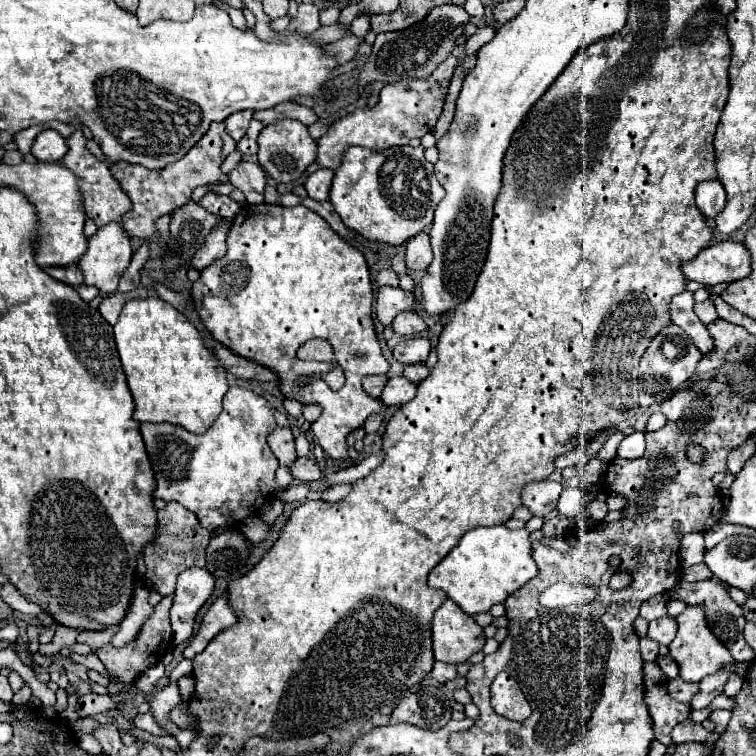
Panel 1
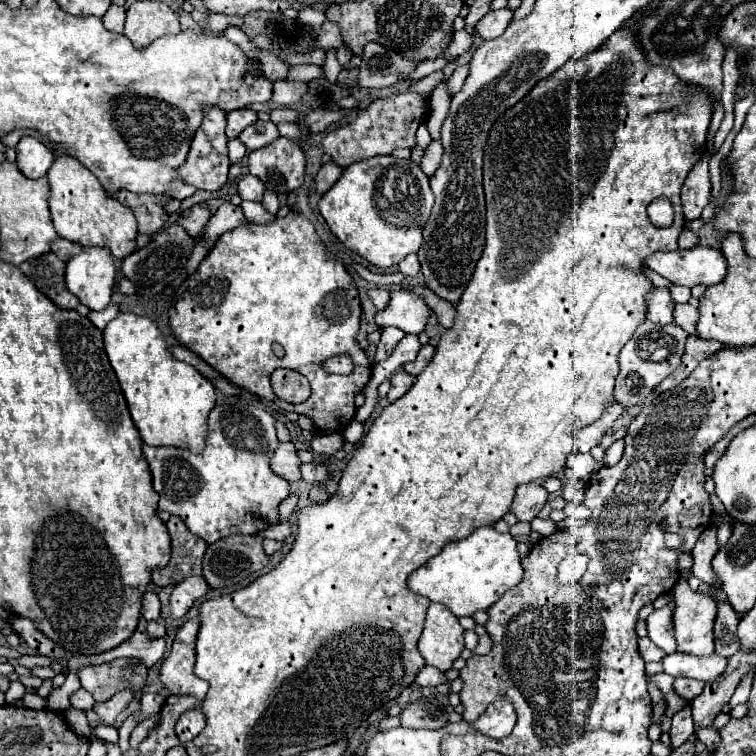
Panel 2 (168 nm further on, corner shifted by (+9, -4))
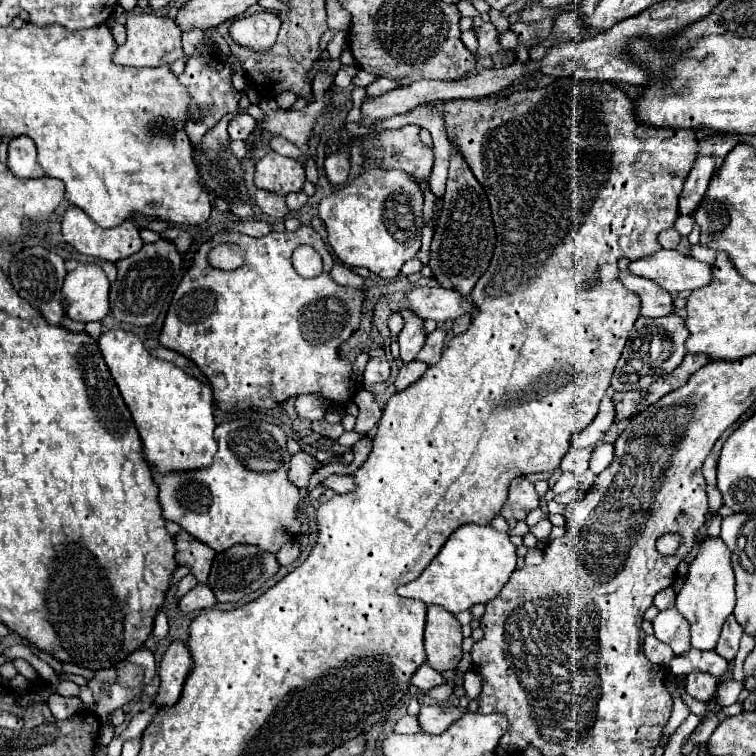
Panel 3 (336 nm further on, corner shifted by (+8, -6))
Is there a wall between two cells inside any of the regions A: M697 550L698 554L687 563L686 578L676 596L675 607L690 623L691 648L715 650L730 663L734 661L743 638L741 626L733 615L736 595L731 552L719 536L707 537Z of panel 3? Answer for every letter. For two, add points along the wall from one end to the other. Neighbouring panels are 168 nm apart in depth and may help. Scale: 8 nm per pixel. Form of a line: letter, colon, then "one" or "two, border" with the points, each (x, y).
A: two, border (732, 615), (725, 620), (721, 627), (713, 649)

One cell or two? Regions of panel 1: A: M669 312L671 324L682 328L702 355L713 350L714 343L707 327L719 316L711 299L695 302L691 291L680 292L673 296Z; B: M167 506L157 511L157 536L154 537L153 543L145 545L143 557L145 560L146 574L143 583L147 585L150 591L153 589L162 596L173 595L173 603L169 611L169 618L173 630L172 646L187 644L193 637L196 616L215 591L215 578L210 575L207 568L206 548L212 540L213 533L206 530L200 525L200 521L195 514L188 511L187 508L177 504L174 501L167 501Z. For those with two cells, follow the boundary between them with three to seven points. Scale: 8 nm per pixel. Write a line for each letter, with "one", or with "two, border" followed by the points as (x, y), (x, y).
A: two, border (695, 302), (692, 309), (695, 315), (707, 326)
B: two, border (204, 567), (194, 565), (185, 569), (176, 578), (173, 594)

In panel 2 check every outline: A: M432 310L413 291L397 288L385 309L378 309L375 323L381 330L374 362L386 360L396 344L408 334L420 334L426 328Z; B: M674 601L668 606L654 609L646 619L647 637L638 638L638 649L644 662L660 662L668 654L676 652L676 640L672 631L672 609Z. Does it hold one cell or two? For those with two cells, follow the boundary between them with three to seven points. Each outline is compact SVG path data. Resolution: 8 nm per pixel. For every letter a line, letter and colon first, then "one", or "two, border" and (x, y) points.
A: two, border (380, 328), (393, 325), (406, 332)
B: two, border (647, 637), (657, 646), (665, 654)

